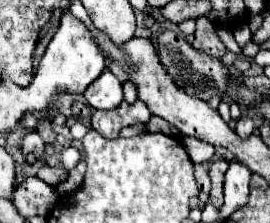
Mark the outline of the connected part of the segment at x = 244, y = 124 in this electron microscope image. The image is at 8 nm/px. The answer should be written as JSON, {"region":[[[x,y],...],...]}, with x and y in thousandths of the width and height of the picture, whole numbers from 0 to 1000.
{"region":[[[904,507],[904,516],[881,534],[881,552],[874,552],[874,596],[881,596],[896,623],[911,623],[911,614],[933,605],[933,587],[941,587],[941,543],[933,543],[933,525],[926,525],[919,507]]]}

